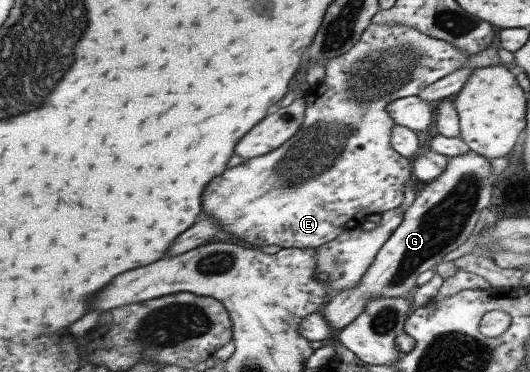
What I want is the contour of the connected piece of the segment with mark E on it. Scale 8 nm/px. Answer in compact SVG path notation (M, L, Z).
M426 35L426 54L414 50L414 46L373 52L356 64L348 82L346 68L340 66L340 58L330 60L324 64L324 81L306 94L305 121L296 136L280 148L248 159L214 178L214 182L206 186L204 216L217 220L224 232L256 246L275 244L282 249L317 249L338 238L345 230L362 228L370 214L382 215L398 208L404 202L406 182L415 188L417 179L413 174L412 160L393 147L392 133L397 124L390 116L388 106L398 99L419 96L427 86L462 68L469 55L452 42Z

